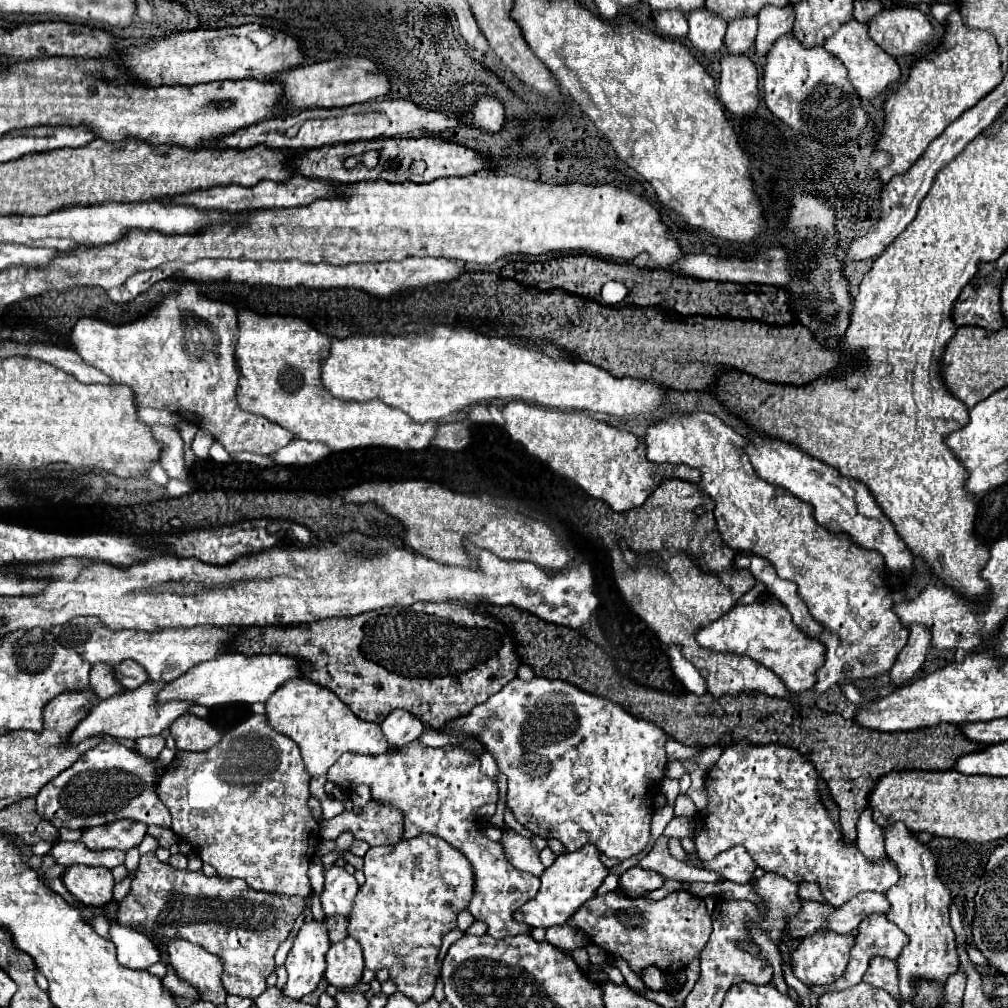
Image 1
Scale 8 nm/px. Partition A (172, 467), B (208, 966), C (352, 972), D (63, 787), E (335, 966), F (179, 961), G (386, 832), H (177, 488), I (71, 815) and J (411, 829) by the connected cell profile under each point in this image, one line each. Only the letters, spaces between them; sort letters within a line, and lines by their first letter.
A
B F
C E
D I
G
H
J

